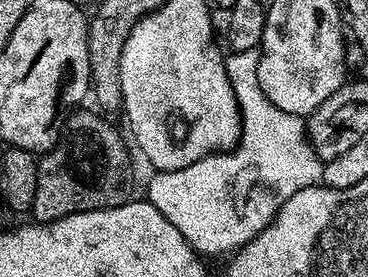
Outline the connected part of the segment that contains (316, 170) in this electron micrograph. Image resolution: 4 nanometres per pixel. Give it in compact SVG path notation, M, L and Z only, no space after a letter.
M256 49L225 59L227 77L237 97L237 106L241 109L241 137L237 146L228 153L214 153L208 159L195 161L195 165L187 169L154 174L154 179L149 183L148 203L155 205L155 209L159 209L159 213L163 213L163 217L167 217L167 221L179 229L194 251L205 257L217 255L220 251L232 253L238 247L244 247L263 229L267 229L282 205L299 189L318 186L325 174L325 163L309 141L306 120L279 109L263 93L257 76L260 56L260 50Z

